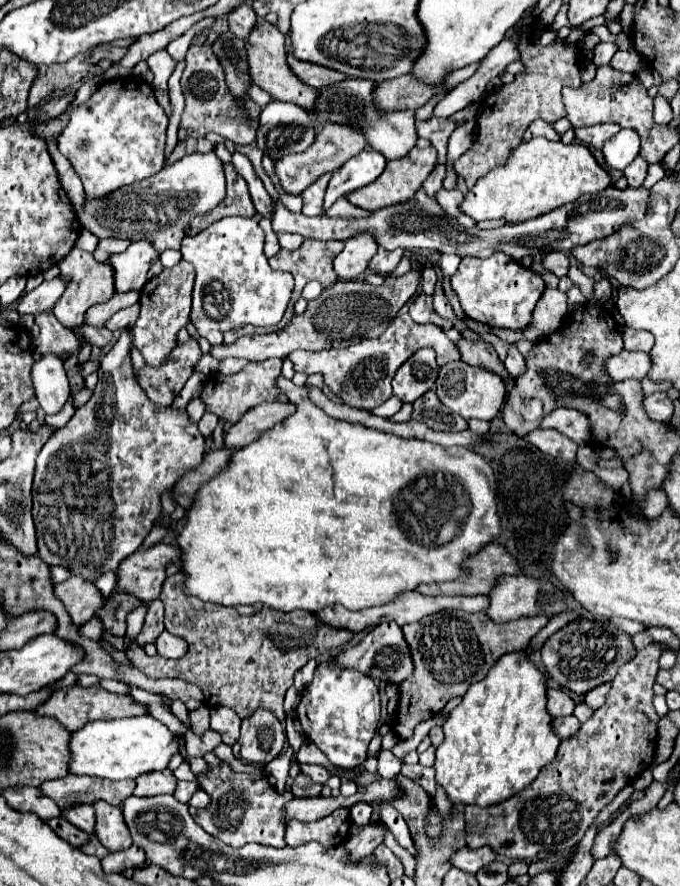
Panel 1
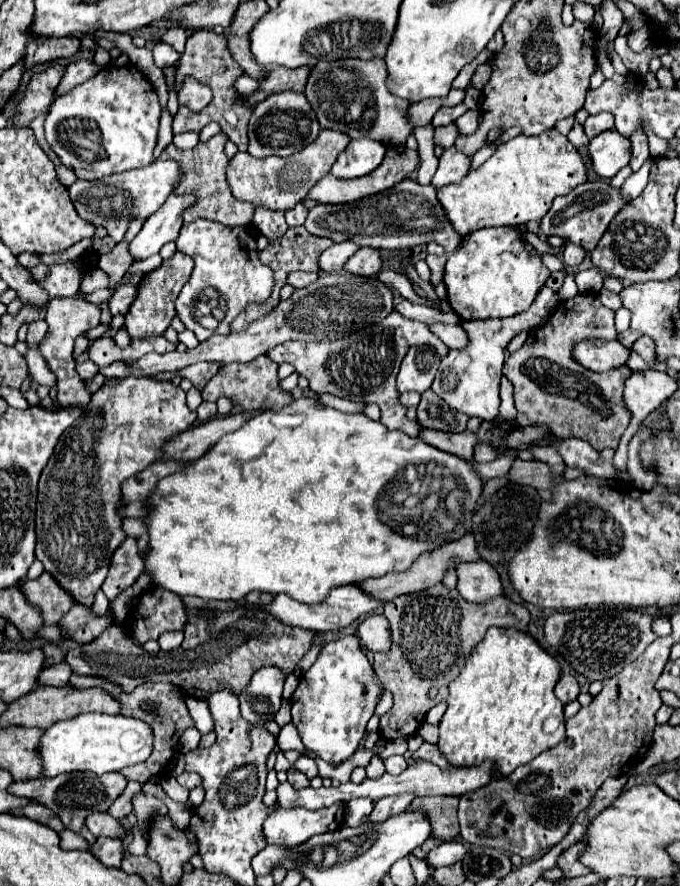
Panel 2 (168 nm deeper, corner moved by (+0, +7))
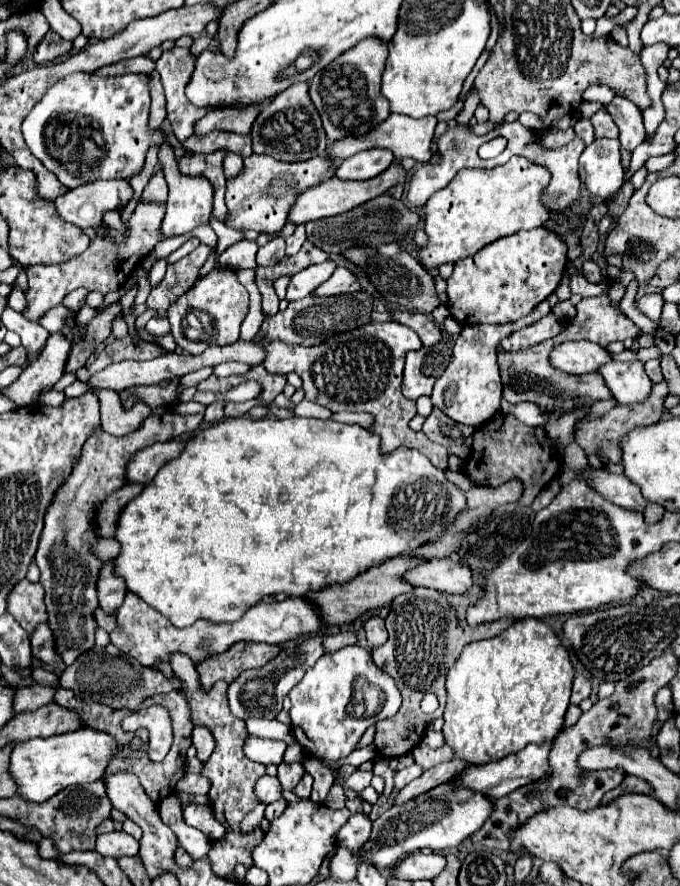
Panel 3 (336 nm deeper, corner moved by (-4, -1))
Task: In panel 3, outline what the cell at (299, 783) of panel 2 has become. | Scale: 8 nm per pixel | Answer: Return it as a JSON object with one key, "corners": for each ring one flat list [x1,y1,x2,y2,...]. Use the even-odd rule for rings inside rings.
{"corners":[[294,762,294,764,280,764,278,766,278,778,280,778,280,784,284,790,294,790,298,786,298,782,302,780,304,776,304,768,300,762]]}

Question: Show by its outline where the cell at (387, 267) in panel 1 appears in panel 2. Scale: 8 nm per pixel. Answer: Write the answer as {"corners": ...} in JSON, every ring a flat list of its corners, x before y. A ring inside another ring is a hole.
{"corners":[[360,248,354,256,348,258,348,262,344,264,344,270,354,276,374,276,380,272,380,266,382,266,382,260,378,250]]}

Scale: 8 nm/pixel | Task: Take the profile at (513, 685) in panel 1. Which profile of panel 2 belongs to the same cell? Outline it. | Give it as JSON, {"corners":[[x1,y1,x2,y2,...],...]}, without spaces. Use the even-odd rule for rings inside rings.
{"corners":[[490,628,490,630,486,632,484,640,478,642,476,648,468,654,460,676,458,676,456,680,452,680,450,686,448,686,448,692,450,692,450,694,448,694,448,700,446,700,448,708,446,708,446,712,444,712,442,720,440,720,440,726,438,726,438,728,440,728,440,742,438,742,440,752,448,758,448,762,450,762,452,766,478,766,478,764,482,764,486,758,490,758,490,760,496,762,496,770,498,770,500,776,508,776,508,774,514,772,518,766,528,764,530,760,534,760,534,756,538,756,538,754,542,754,544,750,556,746,556,744,564,738,564,704,562,704,562,702,556,698,556,694,554,694,554,686,556,686,558,680,560,680,560,664,558,664,558,660,556,660,554,656,550,656,528,632,522,632,522,630,516,630,516,628]]}

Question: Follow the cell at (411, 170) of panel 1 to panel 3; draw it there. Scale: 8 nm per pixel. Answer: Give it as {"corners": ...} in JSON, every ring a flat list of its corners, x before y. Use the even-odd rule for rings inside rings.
{"corners":[[396,162,390,168,386,168,386,172,382,172,380,176,364,180,364,182,348,182,348,180,340,180,340,178,334,176,334,178,324,180,322,184,314,186,314,188,302,192,296,200,296,204,292,206,288,220,294,222,294,224,306,224,310,220,320,220,320,218,328,218,328,216,334,216,334,214,344,214,344,212,388,192,392,186,404,184,404,182,406,182,406,170]]}

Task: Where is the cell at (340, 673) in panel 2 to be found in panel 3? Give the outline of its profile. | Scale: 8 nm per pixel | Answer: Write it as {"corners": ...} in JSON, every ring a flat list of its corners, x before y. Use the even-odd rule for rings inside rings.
{"corners":[[346,646,334,654,324,654,302,678,302,682,288,694,292,700,290,718,292,732,302,750,322,762,338,762,344,760,358,746,364,730,384,718,390,718,400,708,400,692,394,678,382,672,374,662,366,648,362,646]]}

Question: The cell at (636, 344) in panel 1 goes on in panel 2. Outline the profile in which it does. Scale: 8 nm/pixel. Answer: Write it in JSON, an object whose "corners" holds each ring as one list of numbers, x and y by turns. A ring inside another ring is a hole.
{"corners":[[642,336,636,344,634,344,634,350,644,358,644,362,648,366,654,366,656,364,656,352,654,352,654,342,648,338,648,336]]}

